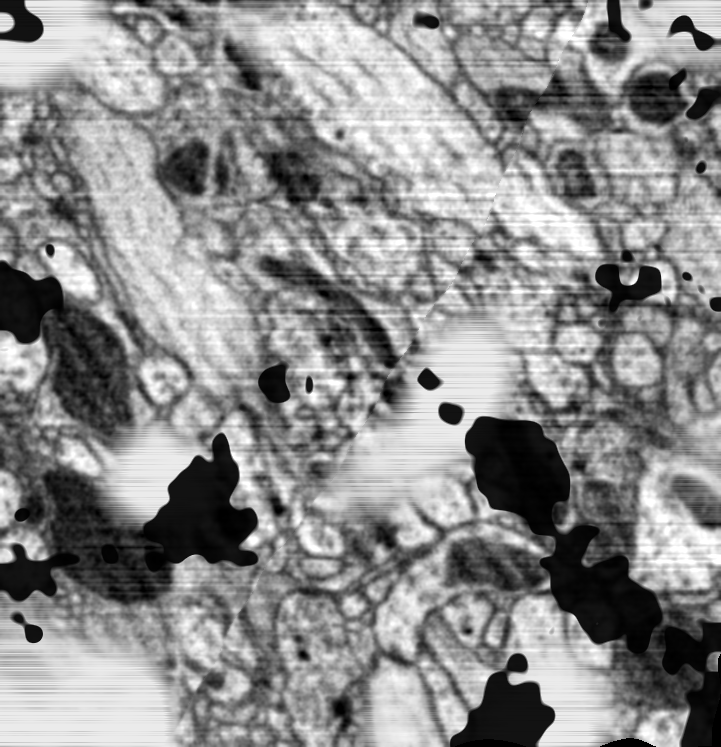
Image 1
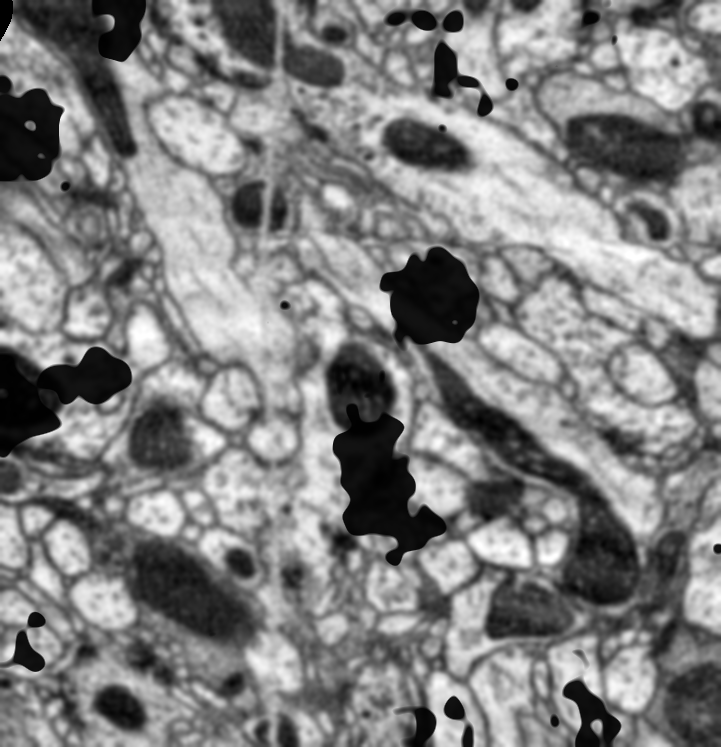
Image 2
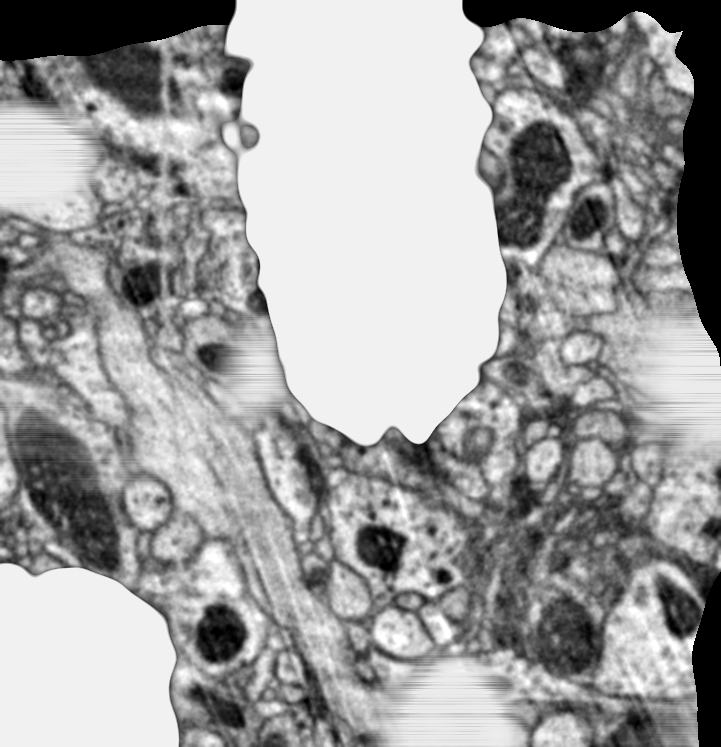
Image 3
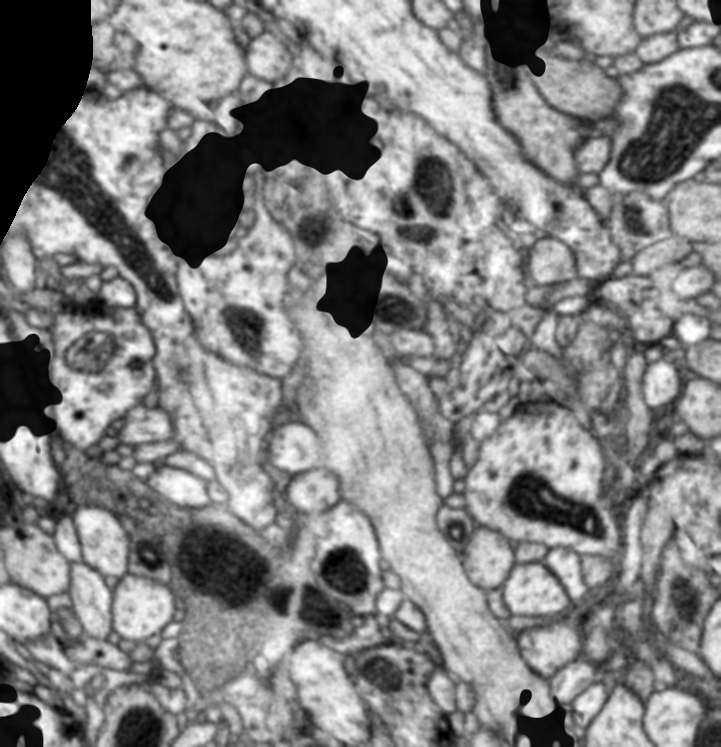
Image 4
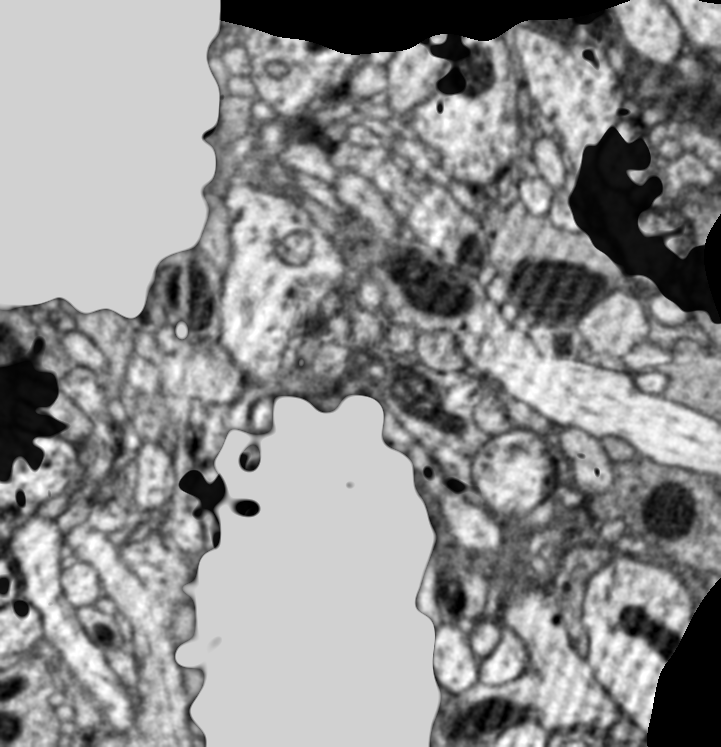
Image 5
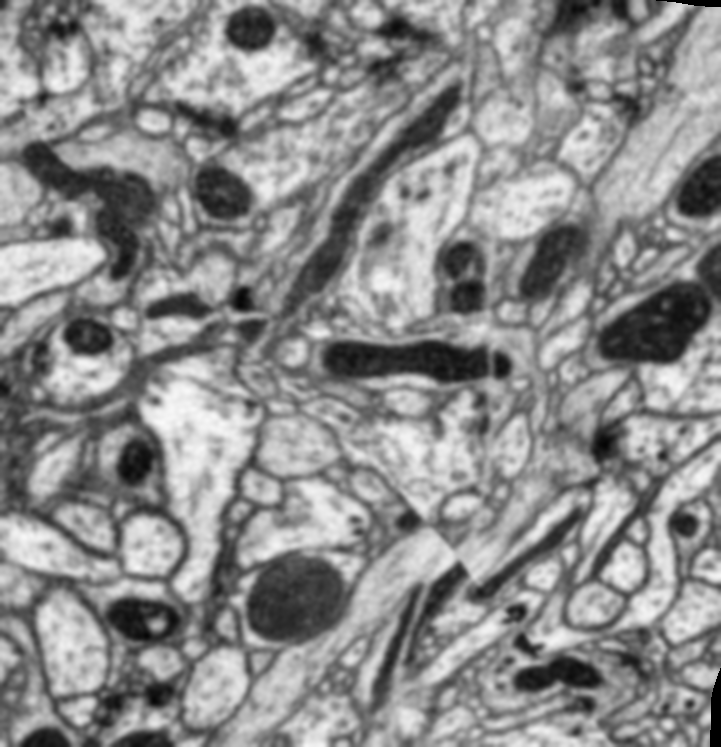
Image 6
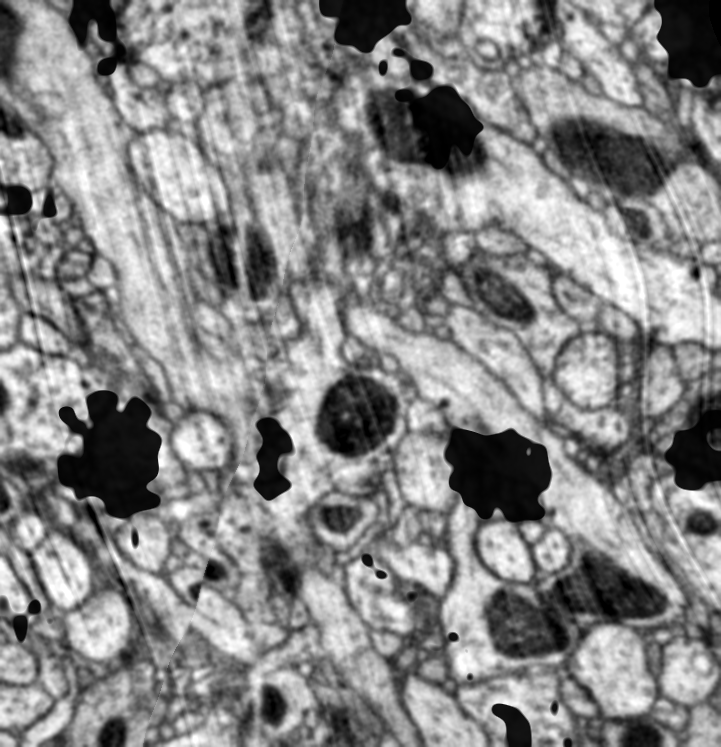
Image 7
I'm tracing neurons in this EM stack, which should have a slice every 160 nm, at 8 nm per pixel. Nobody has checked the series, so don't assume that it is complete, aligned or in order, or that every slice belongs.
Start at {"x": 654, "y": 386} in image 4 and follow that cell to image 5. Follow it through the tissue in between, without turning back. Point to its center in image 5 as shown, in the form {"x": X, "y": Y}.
{"x": 513, "y": 468}

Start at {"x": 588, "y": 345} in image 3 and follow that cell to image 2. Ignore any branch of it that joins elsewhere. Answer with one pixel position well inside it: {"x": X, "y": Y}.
{"x": 719, "y": 267}

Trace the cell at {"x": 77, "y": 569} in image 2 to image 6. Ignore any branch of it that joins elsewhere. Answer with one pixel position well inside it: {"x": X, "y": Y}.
{"x": 625, "y": 568}

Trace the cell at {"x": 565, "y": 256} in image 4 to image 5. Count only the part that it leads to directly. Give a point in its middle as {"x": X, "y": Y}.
{"x": 439, "y": 350}

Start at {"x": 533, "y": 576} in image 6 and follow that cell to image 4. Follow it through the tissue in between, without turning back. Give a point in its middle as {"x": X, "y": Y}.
{"x": 179, "y": 487}

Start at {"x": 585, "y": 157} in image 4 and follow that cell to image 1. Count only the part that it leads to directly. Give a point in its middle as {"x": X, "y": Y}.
{"x": 469, "y": 97}

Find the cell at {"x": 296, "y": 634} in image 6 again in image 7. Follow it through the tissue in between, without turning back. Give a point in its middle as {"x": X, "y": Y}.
{"x": 372, "y": 587}

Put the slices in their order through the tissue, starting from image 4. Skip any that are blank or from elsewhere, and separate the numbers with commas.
4, 3, 1, 2, 7, 5, 6

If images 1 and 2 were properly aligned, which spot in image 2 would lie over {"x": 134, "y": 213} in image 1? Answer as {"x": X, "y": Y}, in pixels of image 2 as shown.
{"x": 199, "y": 255}

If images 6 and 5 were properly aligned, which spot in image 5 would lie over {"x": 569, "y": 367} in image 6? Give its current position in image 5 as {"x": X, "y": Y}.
{"x": 105, "y": 393}

